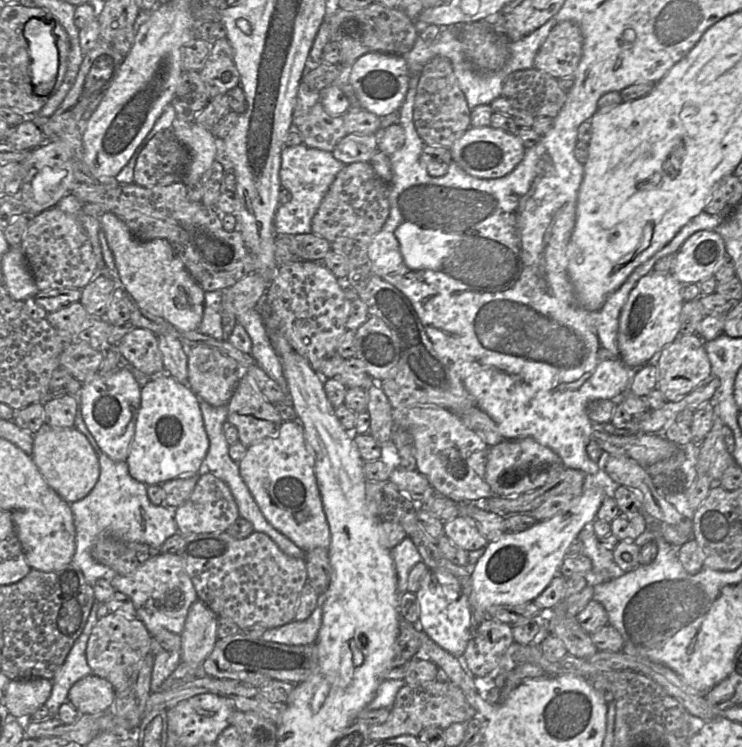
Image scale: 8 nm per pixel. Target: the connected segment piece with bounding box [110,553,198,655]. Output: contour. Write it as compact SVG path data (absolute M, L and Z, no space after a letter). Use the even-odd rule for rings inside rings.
M159 553L147 560L128 575L117 574L111 585L116 591L129 596L140 618L152 636L151 653L157 655L161 649L155 640L161 630L181 634L191 605L198 600L195 587L186 571L185 563L178 553Z

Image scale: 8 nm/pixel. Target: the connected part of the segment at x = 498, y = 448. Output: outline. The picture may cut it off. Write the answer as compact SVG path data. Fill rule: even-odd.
M532 438L505 439L490 448L486 481L493 496L520 495L542 487L565 468L562 459L552 449Z

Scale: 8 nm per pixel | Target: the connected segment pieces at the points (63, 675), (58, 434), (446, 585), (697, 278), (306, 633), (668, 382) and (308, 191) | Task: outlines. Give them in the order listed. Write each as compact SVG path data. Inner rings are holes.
M95 600L82 633L75 641L64 663L51 680L51 695L45 703L50 717L56 717L62 703L68 701L68 693L73 684L81 678L93 674L87 662L86 648L91 632L98 620L97 612L99 606L99 602Z
M44 423L34 434L32 459L47 484L70 504L86 497L99 479L98 457L86 436L75 427L52 428Z
M428 568L420 588L415 594L420 605L418 623L420 629L441 648L461 659L472 637L475 624L468 598L459 580L445 570Z
M697 231L678 250L673 275L680 283L699 284L714 276L726 253L718 231Z
M319 595L318 605L304 621L292 621L283 626L267 629L262 639L285 645L299 646L315 643L322 625L322 598Z
M688 334L688 335L679 335L672 343L665 346L660 353L656 356L655 362L649 362L649 363L655 363L658 367L658 386L668 401L677 401L681 398L683 398L686 394L691 392L694 388L696 388L701 382L703 382L705 379L707 379L711 375L711 362L708 357L707 351L705 349L705 342L699 337L699 335L695 334Z
M304 144L287 147L281 152L279 172L281 186L291 193L288 203L280 204L274 217L274 228L277 234L297 235L311 233L311 222L325 194L335 180L337 174L345 166L327 152L309 148Z

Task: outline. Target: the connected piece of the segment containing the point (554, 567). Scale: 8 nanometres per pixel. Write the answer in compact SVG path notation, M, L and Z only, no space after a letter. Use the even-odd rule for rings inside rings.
M598 482L585 490L577 501L565 512L554 517L538 521L531 528L520 532L506 532L497 540L490 541L476 564L471 567L472 577L472 604L481 608L488 614L489 609L495 605L521 605L534 601L559 574L559 568L567 555L570 544L577 539L581 530L591 525L597 518L597 512L606 496L614 496L617 484L612 482Z

